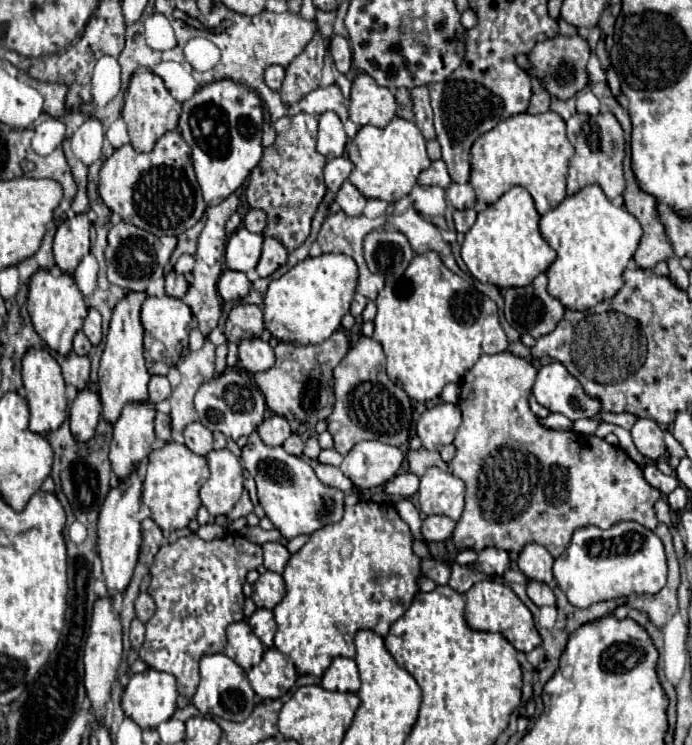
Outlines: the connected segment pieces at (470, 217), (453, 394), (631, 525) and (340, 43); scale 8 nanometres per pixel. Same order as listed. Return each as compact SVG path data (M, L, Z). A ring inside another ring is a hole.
M456 210L454 212L454 224L456 224L456 232L468 232L472 228L476 220L476 210Z
M450 383L444 387L441 393L441 399L443 402L446 403L457 403L459 400L459 395L460 395L459 384ZM453 386L455 386L455 388Z
M620 522L608 530L596 526L574 532L568 550L554 562L554 578L568 600L578 608L590 604L660 592L666 584L666 556L660 538L638 522Z
M338 34L332 36L330 54L334 58L334 64L336 64L338 72L346 74L350 70L350 62L352 62L352 50L350 50L350 44L344 36L338 36Z

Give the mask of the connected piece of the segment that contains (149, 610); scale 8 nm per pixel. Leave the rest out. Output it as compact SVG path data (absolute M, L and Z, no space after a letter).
M140 594L134 602L134 608L136 608L136 618L142 620L142 624L146 624L152 616L154 616L154 610L156 610L156 604L154 600L150 598L150 594Z

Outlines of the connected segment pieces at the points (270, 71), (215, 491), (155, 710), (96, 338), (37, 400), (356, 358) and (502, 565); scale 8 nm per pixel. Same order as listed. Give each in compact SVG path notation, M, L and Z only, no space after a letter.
M270 66L270 68L266 68L264 80L266 80L266 86L268 86L268 88L280 90L282 80L284 80L284 68L282 68L282 66Z
M228 448L212 450L206 458L210 464L210 478L200 488L200 500L212 516L224 516L242 496L242 464Z
M148 668L146 672L130 676L122 696L122 708L138 726L156 728L160 722L172 718L176 698L176 678L168 672Z
M94 308L88 310L88 316L84 320L84 328L82 330L84 330L84 334L88 336L88 340L94 346L100 344L100 340L102 340L102 318L100 318L98 310L94 310Z
M30 348L22 358L22 380L26 388L26 400L30 406L30 430L38 434L48 434L64 422L68 414L68 400L66 400L66 382L62 378L62 370L58 362L50 356L48 350Z
M362 336L334 368L334 412L326 418L328 432L334 436L334 448L346 456L362 440L380 440L390 446L408 442L412 424L412 406L406 392L386 376L386 354L378 342Z
M484 548L478 552L478 566L488 576L502 576L506 570L510 570L510 556L500 548Z

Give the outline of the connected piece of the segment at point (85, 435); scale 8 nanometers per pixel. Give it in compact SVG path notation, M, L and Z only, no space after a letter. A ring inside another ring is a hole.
M94 384L84 386L70 408L70 430L76 440L86 442L88 438L92 438L96 424L100 420L100 412L102 412L102 402L98 390L94 388Z

